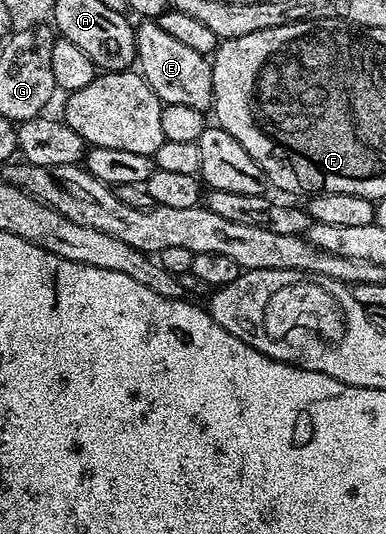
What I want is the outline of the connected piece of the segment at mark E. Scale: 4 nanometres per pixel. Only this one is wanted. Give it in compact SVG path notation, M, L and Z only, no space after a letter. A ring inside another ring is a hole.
M144 20L136 26L137 58L139 74L151 85L162 104L188 105L190 109L208 112L213 105L213 64L206 56L195 53L188 45L182 45L176 37L158 27L152 20Z

